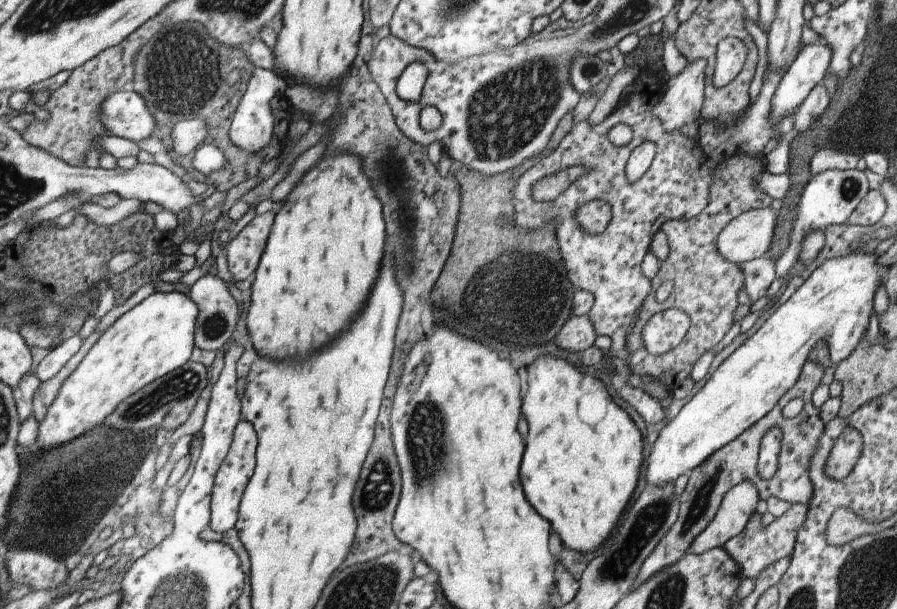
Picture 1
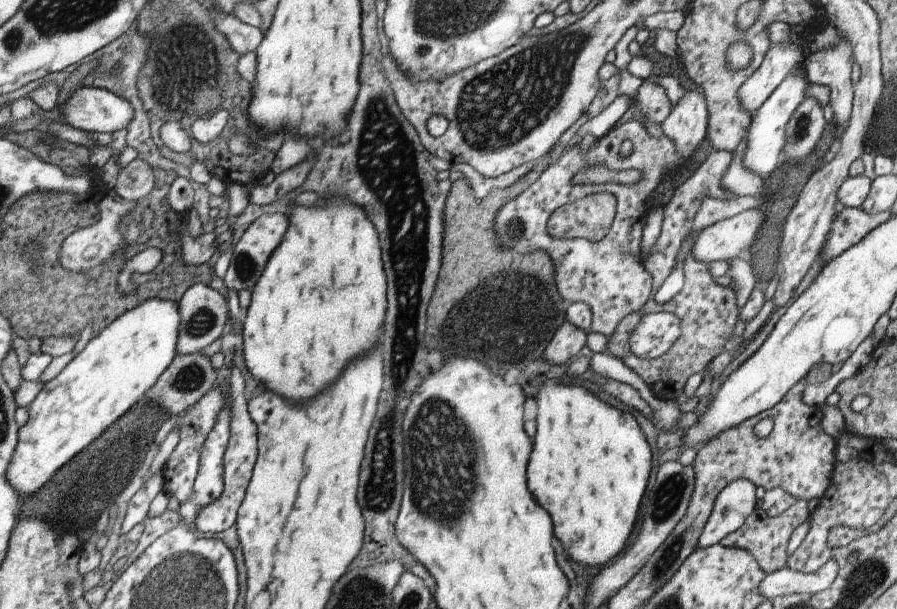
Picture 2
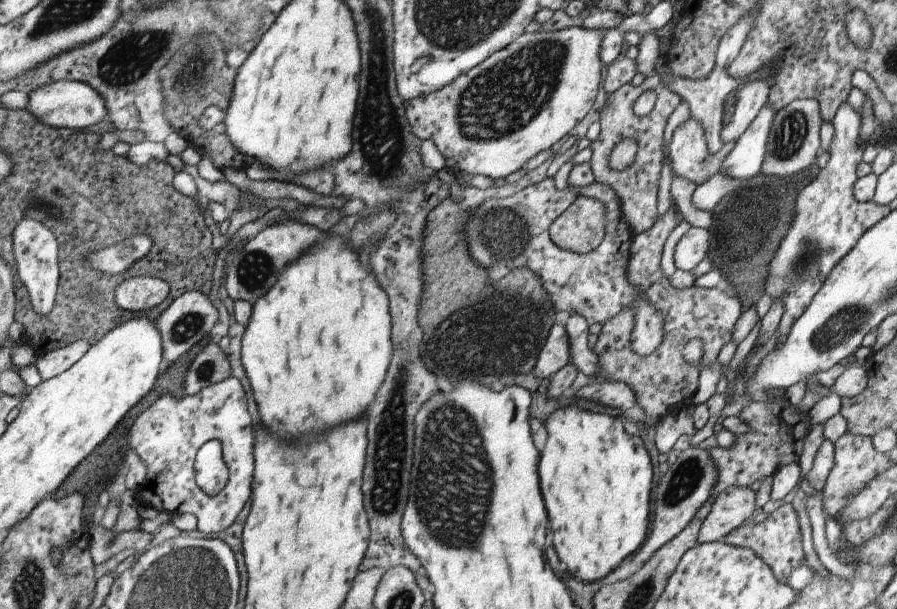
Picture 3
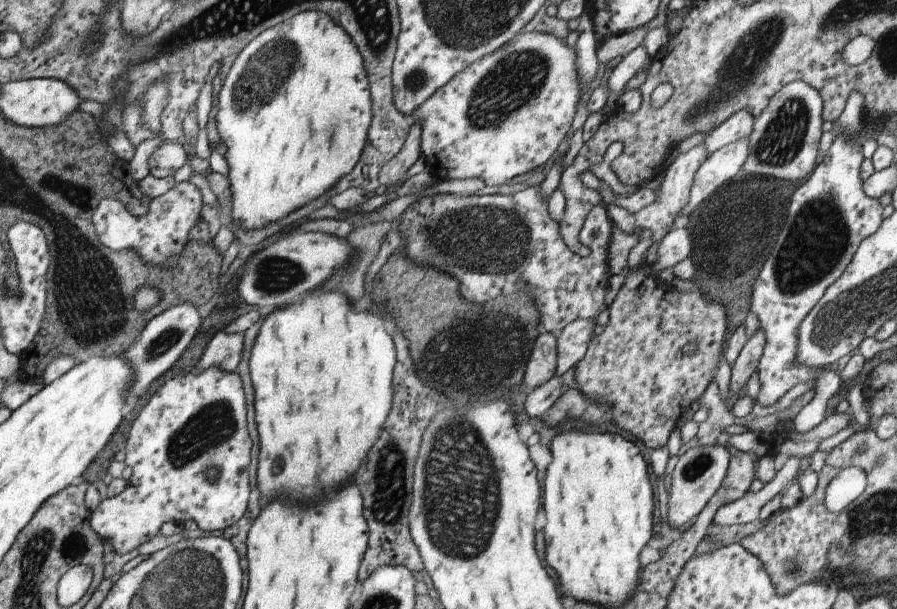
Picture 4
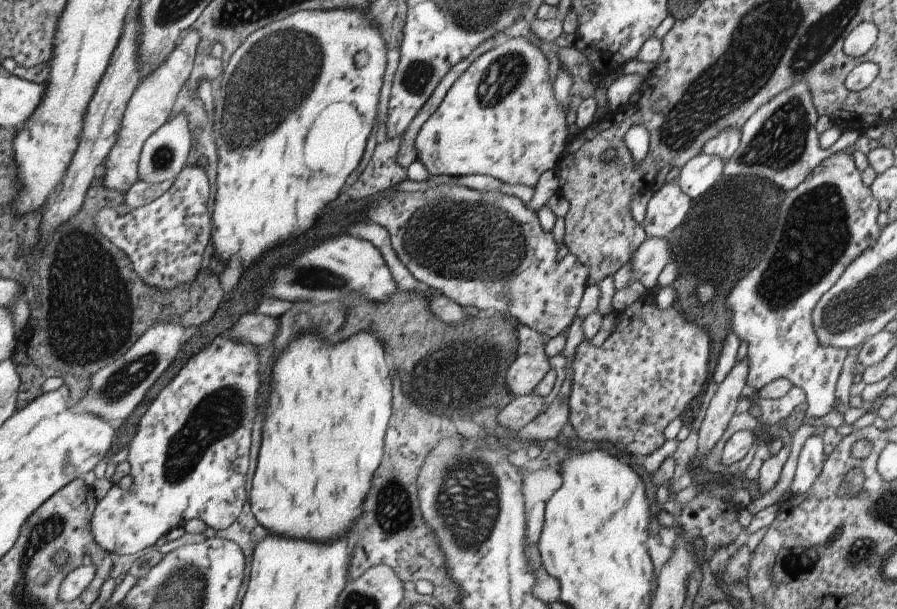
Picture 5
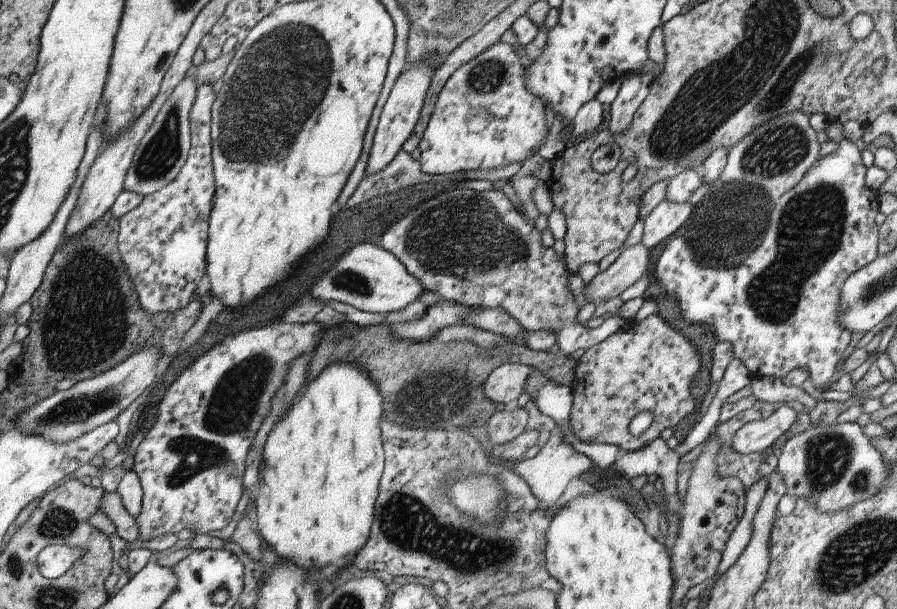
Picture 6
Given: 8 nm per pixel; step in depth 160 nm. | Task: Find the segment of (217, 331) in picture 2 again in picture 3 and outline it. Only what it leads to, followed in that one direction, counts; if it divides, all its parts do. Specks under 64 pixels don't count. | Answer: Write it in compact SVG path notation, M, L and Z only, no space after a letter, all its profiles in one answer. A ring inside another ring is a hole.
M189 291L177 297L167 310L164 310L156 318L156 326L161 331L164 339L164 362L165 366L187 354L195 344L199 344L205 336L211 334L213 326L219 320L217 308L211 304L211 300L201 291Z

